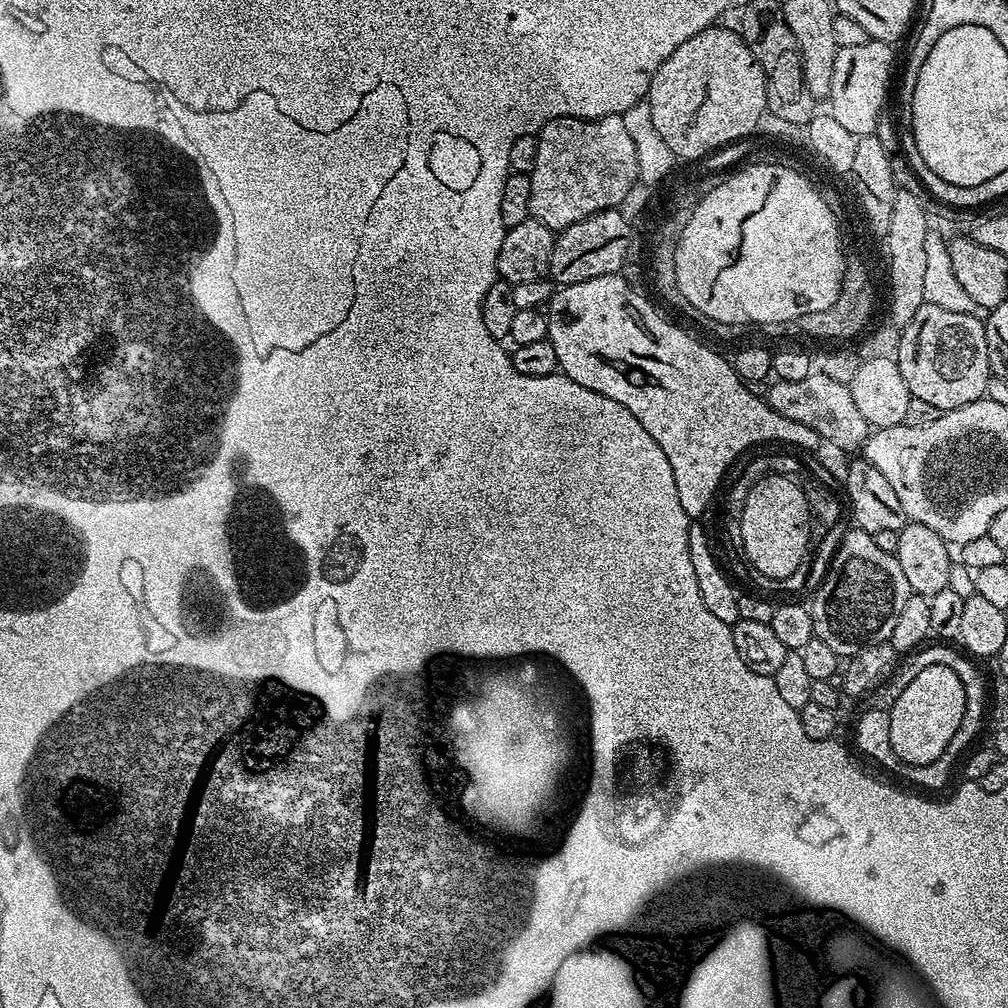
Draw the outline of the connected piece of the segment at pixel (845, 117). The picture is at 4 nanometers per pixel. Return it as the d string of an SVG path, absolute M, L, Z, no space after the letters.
M870 38L866 46L846 46L836 50L834 82L830 82L827 103L832 116L856 137L870 136L877 131L876 123L888 96L888 79L892 76L892 48L891 43Z

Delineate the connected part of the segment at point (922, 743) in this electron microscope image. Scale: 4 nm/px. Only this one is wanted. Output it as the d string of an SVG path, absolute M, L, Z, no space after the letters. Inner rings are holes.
M942 665L927 666L911 679L906 690L887 711L890 716L890 746L894 754L911 768L926 766L941 757L958 726L962 726L966 690L954 670Z

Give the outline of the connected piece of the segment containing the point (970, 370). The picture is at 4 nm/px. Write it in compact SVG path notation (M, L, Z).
M928 303L920 307L918 314L914 314L914 318L910 318L910 322L899 333L898 343L894 349L896 365L898 370L902 370L902 378L906 378L906 386L912 392L912 398L922 398L941 412L949 412L958 406L985 399L990 369L984 325L985 321L971 317L970 314L954 313Z

